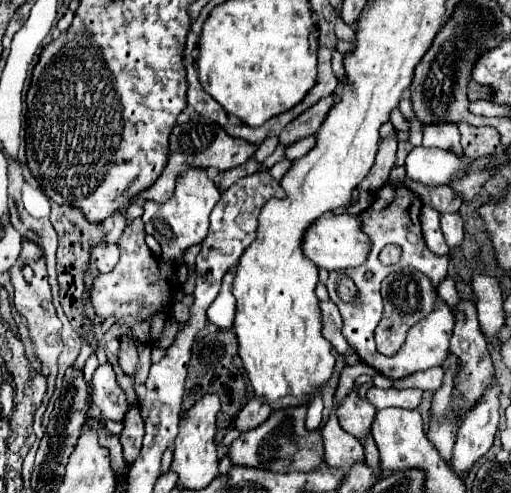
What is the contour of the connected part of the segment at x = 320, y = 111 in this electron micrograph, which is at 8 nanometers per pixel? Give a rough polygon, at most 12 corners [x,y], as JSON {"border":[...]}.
{"border":[[335,95],[321,99],[283,129],[279,143],[315,135]]}

